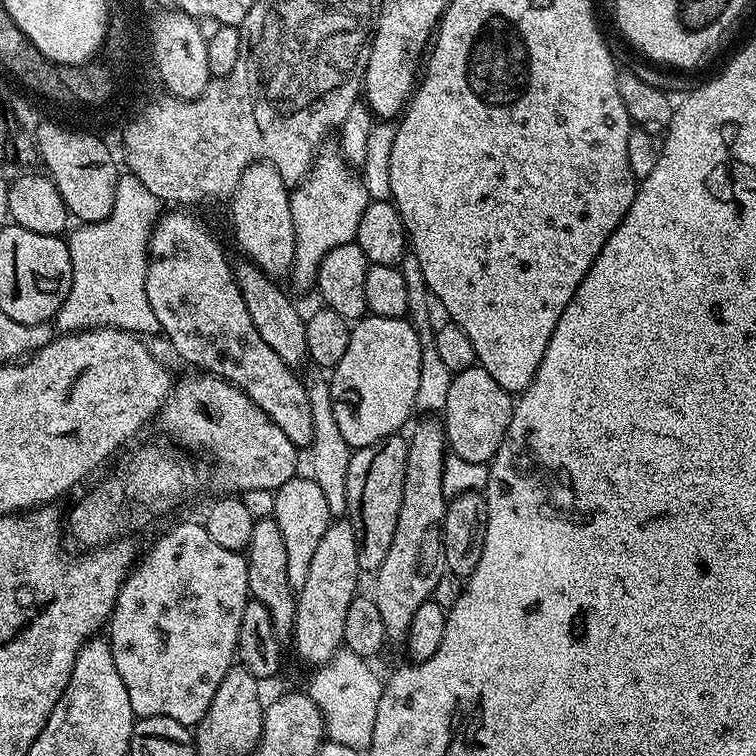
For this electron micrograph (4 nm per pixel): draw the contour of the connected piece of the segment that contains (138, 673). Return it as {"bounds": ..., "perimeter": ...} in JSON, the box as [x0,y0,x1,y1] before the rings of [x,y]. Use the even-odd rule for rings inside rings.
{"bounds":[106,522,250,726],"perimeter":[[[196,522],[174,525],[165,536],[157,538],[148,557],[139,564],[125,576],[106,628],[114,666],[118,666],[122,686],[130,694],[130,706],[137,717],[166,715],[175,722],[195,726],[210,710],[218,686],[222,686],[238,656],[242,610],[246,610],[250,599],[247,559],[218,546],[206,534],[203,523]]]}

